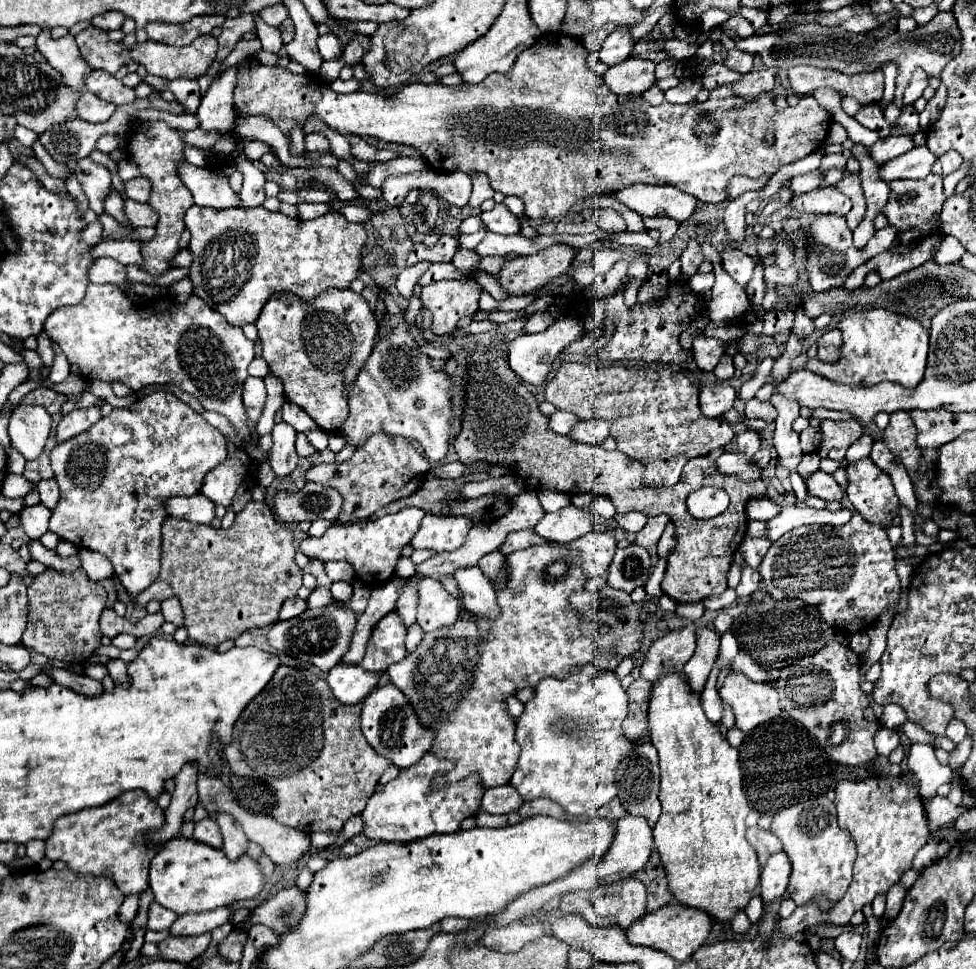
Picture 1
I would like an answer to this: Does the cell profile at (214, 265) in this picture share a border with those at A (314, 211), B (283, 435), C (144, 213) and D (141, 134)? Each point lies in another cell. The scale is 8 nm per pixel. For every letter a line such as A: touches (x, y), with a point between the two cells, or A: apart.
A: touches (315, 217)
B: apart
C: apart
D: touches (185, 213)

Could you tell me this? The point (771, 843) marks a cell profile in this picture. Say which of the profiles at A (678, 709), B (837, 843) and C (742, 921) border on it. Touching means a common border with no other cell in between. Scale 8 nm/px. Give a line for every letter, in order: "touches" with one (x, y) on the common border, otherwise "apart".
A: touches (753, 848)
B: touches (777, 838)
C: apart

